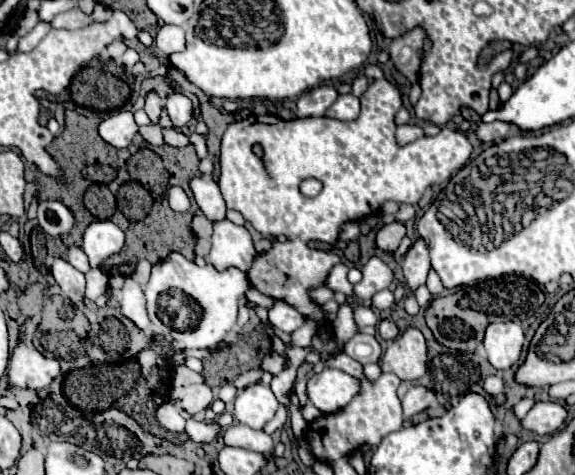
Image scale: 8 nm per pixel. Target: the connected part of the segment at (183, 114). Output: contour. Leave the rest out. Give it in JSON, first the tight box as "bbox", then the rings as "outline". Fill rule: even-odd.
{"bbox":[165,93,193,127],"outline":[[[171,93],[167,97],[167,103],[165,103],[167,111],[169,111],[169,117],[173,121],[175,127],[183,127],[191,121],[193,117],[193,105],[191,105],[191,99],[185,97],[183,93]]]}

